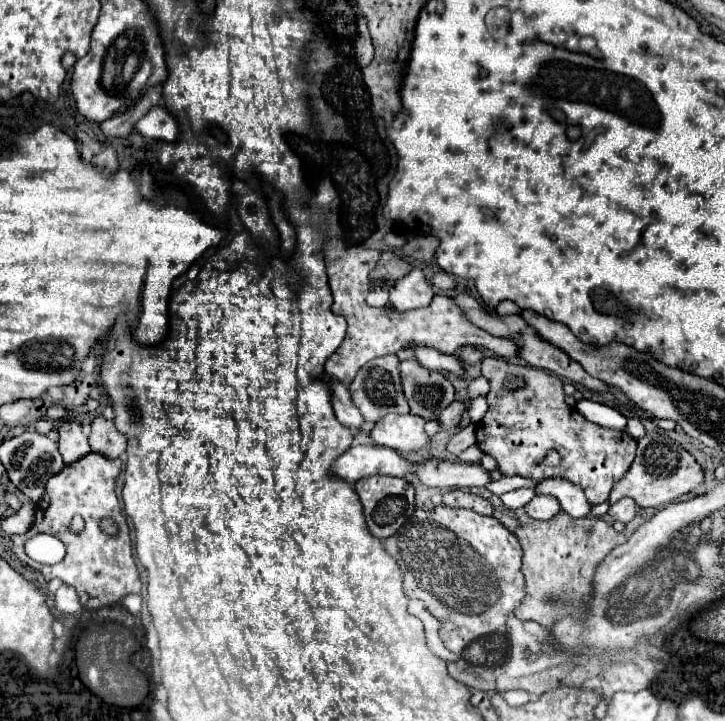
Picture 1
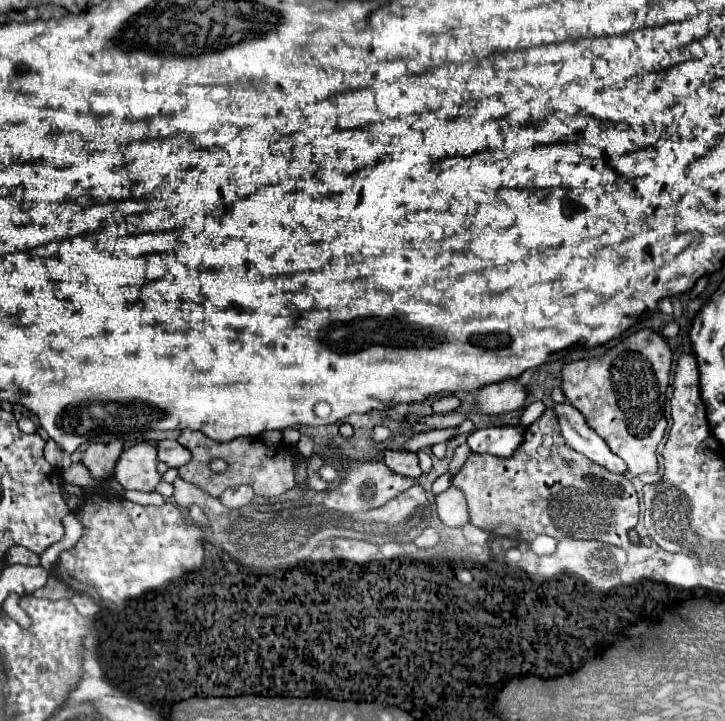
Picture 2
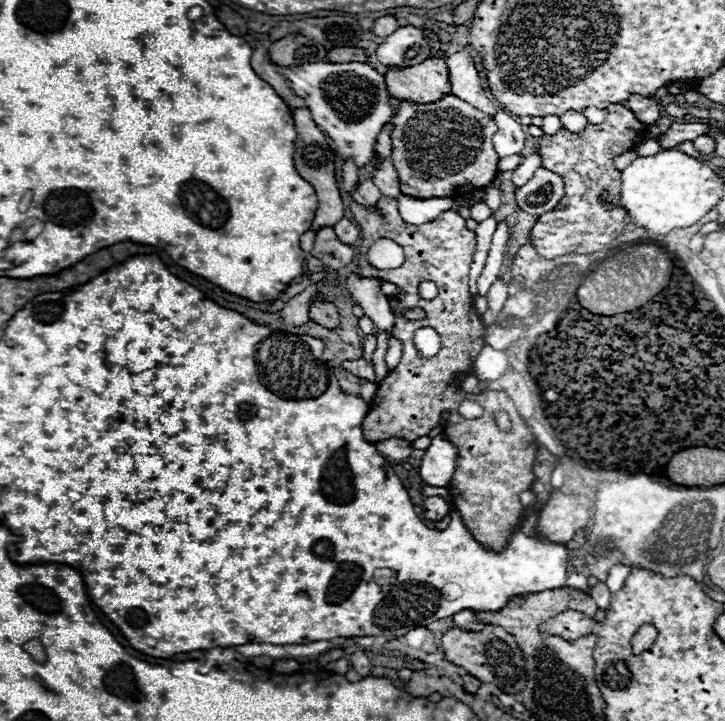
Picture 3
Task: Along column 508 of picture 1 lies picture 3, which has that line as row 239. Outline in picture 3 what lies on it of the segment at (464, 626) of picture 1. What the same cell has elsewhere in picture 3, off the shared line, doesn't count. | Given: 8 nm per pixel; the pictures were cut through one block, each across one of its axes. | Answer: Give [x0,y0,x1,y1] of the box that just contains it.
[532,104,648,258]

